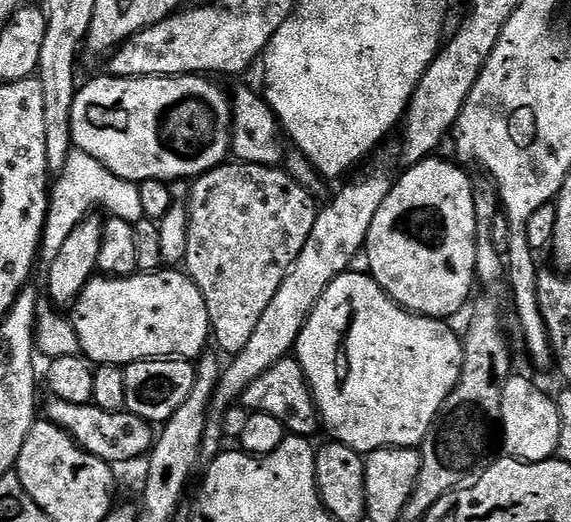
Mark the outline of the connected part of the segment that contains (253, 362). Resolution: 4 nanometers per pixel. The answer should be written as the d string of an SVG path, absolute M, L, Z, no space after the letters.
M374 169L371 173L366 173L363 177L358 177L355 181L347 180L338 195L324 208L318 212L312 227L312 232L308 235L308 240L304 243L304 248L297 256L296 263L291 267L289 275L285 277L285 281L280 285L276 296L268 303L267 310L264 311L263 318L260 319L259 325L256 326L255 334L251 336L244 351L235 354L231 361L223 368L221 378L218 381L218 387L213 393L210 400L209 411L205 425L204 435L201 441L201 455L199 460L204 463L213 461L219 453L221 453L224 444L223 433L223 417L227 411L242 396L242 393L255 382L256 379L268 371L269 367L279 362L282 357L287 356L296 346L298 342L299 332L303 329L304 323L307 321L310 313L314 310L320 296L323 295L327 287L332 283L333 279L338 278L340 274L347 272L354 257L361 252L365 246L368 231L371 229L372 219L375 218L376 211L380 209L380 204L384 203L384 199L388 199L390 194L391 178L386 178L386 173L382 169Z

